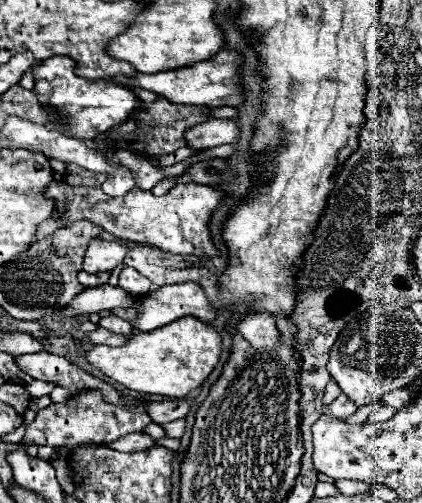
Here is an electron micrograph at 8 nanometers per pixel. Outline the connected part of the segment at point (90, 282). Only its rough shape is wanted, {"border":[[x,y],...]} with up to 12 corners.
{"border":[[79,273],[79,281],[85,287],[95,287],[99,283],[107,283],[109,273],[89,275]]}

